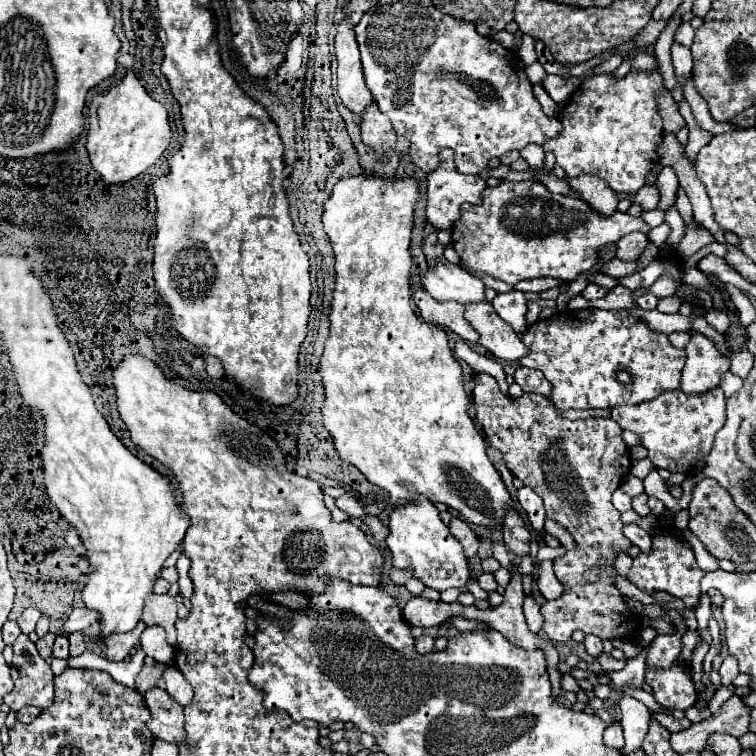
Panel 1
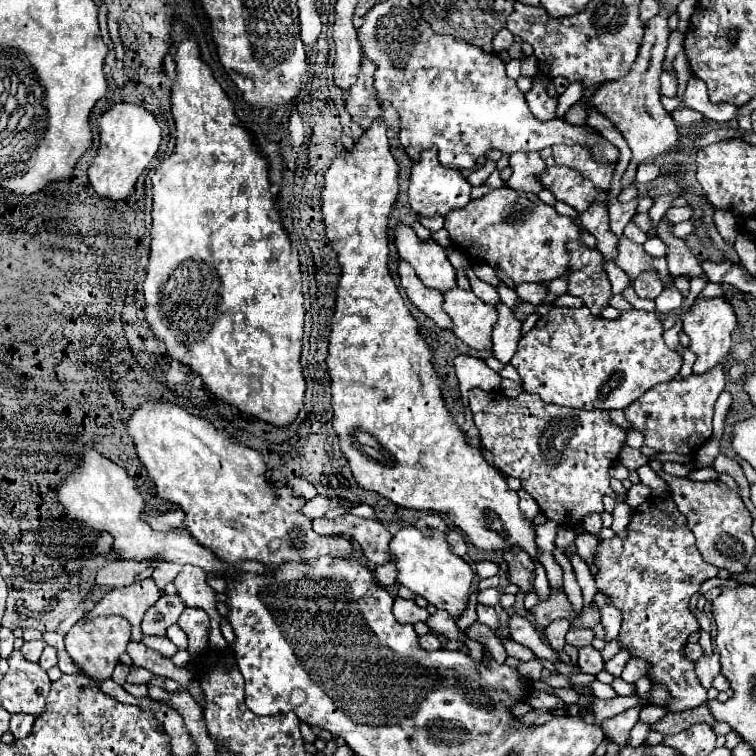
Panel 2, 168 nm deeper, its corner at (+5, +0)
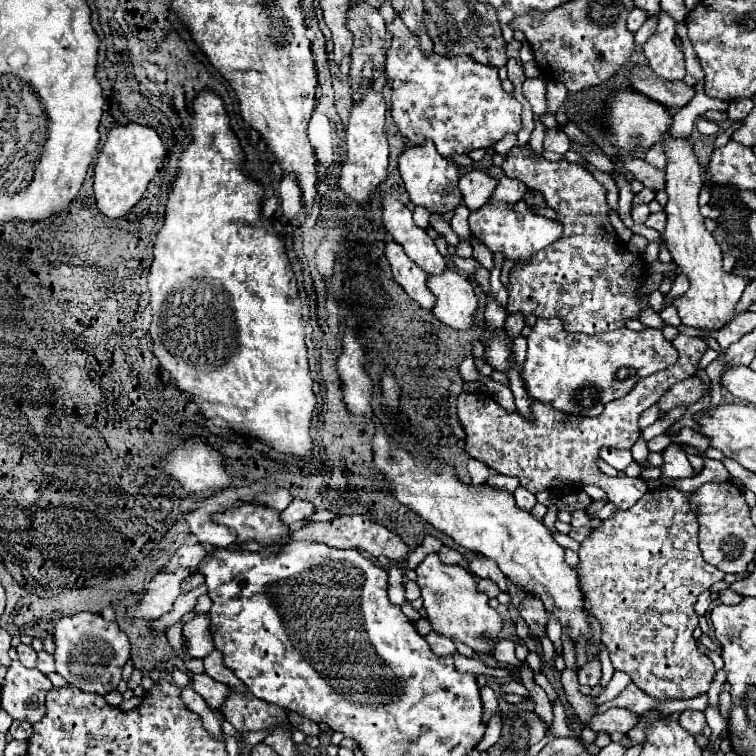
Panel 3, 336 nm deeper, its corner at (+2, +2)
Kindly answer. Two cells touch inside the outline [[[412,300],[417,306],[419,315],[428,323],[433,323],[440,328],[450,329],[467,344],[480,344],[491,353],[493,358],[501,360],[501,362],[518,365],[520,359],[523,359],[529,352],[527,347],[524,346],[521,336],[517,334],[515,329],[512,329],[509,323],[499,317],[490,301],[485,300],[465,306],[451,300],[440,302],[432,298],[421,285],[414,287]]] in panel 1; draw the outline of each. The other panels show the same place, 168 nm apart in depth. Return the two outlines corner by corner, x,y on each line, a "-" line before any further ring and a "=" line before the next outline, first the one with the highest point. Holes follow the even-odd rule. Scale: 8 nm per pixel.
423,286
414,287
412,300
419,315
428,323
447,328
467,344
478,343
479,336
464,317
465,306
457,301
440,302
429,295
=
485,300
465,305
464,317
478,334
478,344
493,358
518,365
529,352
517,331
496,313
492,302

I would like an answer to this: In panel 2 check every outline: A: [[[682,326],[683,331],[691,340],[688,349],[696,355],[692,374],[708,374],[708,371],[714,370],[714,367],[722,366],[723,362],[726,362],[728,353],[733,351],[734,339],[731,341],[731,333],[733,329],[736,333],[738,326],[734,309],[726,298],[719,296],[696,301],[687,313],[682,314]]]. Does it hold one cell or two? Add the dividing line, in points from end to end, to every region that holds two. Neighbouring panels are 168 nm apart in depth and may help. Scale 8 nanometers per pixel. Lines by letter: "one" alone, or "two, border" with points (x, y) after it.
A: one

